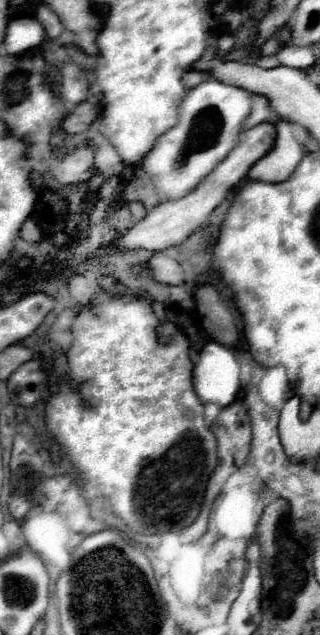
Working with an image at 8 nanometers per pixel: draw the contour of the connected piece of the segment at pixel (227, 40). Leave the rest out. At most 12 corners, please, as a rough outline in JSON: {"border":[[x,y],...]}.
{"border":[[223,34],[216,40],[220,58],[224,58],[236,43],[232,34]]}

